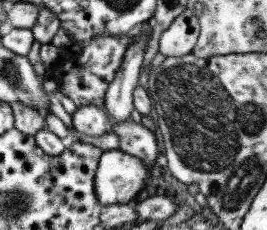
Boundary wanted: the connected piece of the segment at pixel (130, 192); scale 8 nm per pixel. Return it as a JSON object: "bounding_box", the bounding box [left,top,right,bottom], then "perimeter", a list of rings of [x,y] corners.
{"bounding_box":[94,149,152,204],"perimeter":[[[117,149],[104,152],[94,177],[99,204],[133,203],[151,176],[152,170],[148,170],[136,156]]]}

